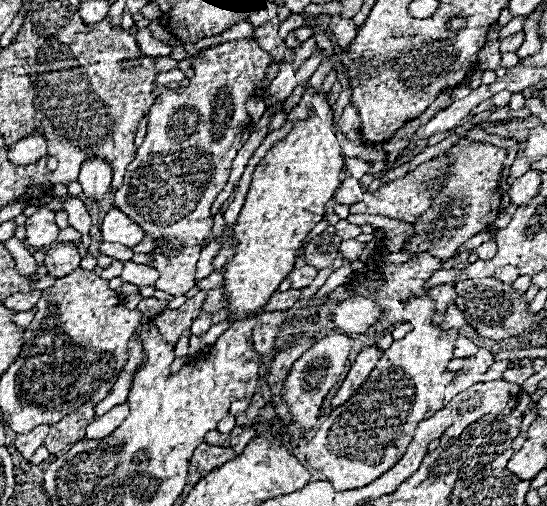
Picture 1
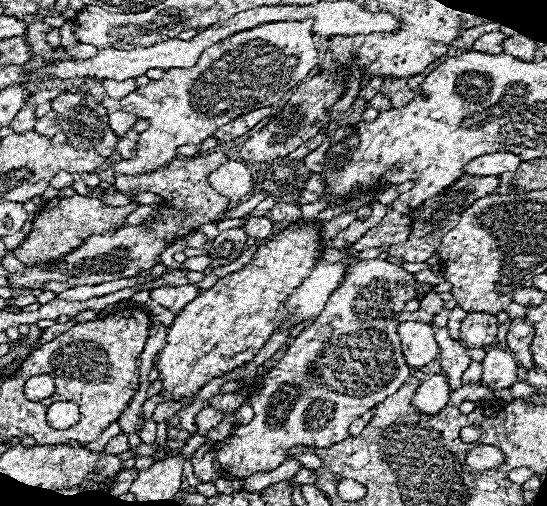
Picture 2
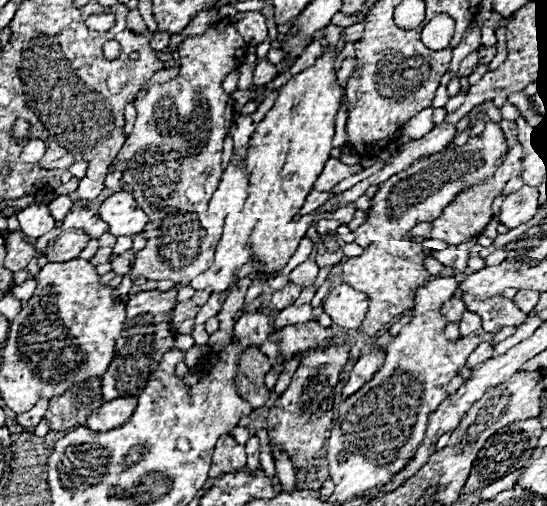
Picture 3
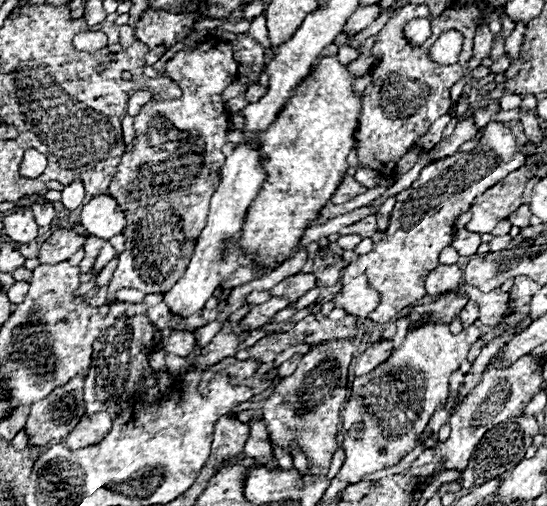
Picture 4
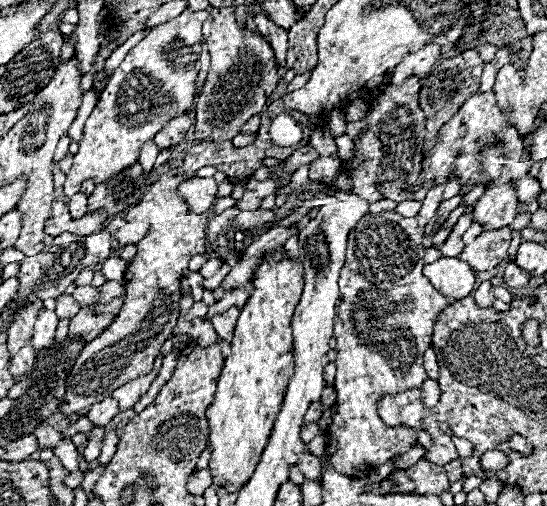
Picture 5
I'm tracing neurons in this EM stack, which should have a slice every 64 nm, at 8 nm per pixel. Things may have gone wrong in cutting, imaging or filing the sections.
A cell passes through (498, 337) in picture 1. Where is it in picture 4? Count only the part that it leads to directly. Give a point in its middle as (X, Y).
(494, 306)

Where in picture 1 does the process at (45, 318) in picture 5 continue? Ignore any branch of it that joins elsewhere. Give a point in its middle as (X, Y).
(522, 190)

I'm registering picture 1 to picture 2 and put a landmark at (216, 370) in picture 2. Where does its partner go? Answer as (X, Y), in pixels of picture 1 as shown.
(288, 135)

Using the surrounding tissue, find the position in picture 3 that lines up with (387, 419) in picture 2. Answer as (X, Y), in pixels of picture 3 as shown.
(108, 133)

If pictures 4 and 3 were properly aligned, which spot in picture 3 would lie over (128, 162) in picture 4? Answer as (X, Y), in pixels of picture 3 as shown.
(129, 153)

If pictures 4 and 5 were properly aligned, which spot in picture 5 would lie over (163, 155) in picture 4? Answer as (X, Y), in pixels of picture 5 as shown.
(391, 331)

